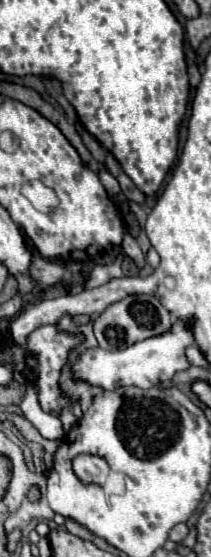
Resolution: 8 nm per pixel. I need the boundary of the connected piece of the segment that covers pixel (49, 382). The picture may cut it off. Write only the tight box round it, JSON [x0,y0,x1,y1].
[26,325,84,431]

